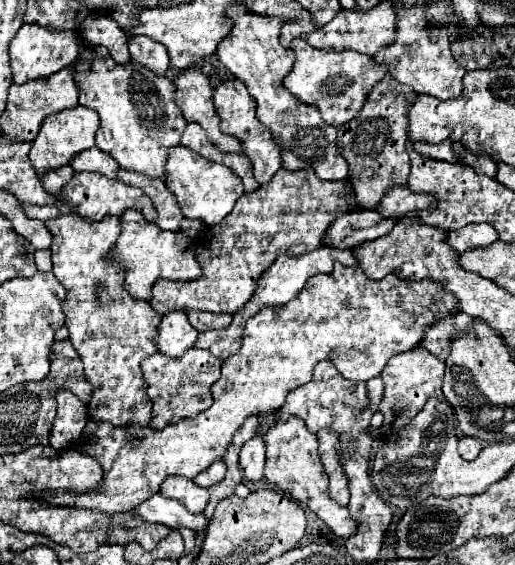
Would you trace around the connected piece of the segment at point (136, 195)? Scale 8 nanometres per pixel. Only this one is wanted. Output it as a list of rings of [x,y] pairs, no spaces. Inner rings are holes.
[[[76,172],[72,176],[72,180],[66,184],[66,190],[62,190],[62,194],[58,196],[56,206],[26,206],[26,204],[22,204],[22,208],[30,218],[38,218],[38,220],[56,218],[58,214],[66,214],[70,210],[86,216],[88,220],[102,220],[106,214],[120,216],[128,208],[142,212],[146,216],[146,220],[150,220],[150,222],[154,222],[158,218],[158,212],[150,200],[150,196],[144,190],[140,190],[136,186],[128,186],[120,180],[108,180],[106,176],[94,174],[94,172]]]

